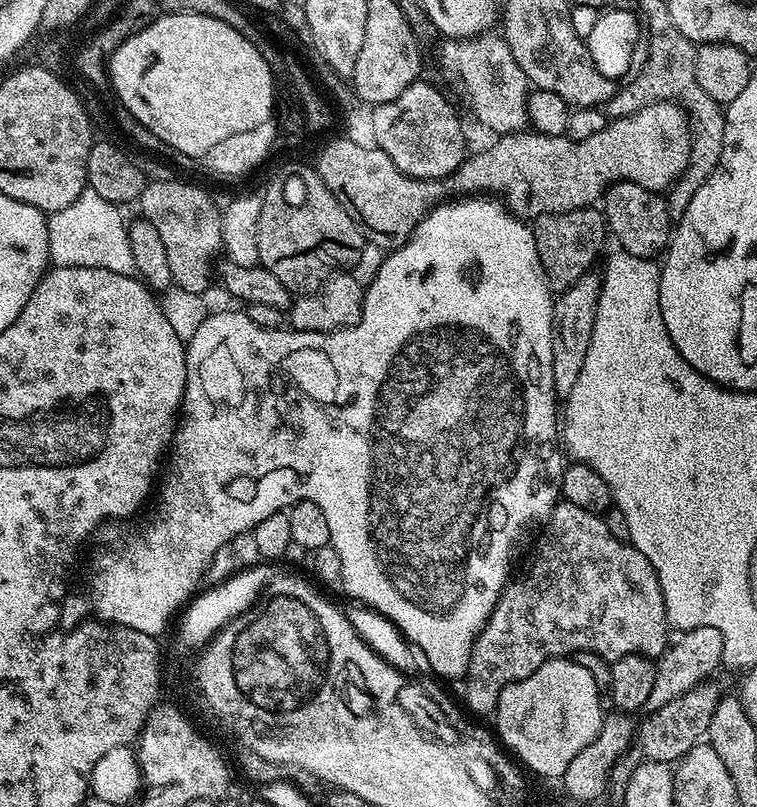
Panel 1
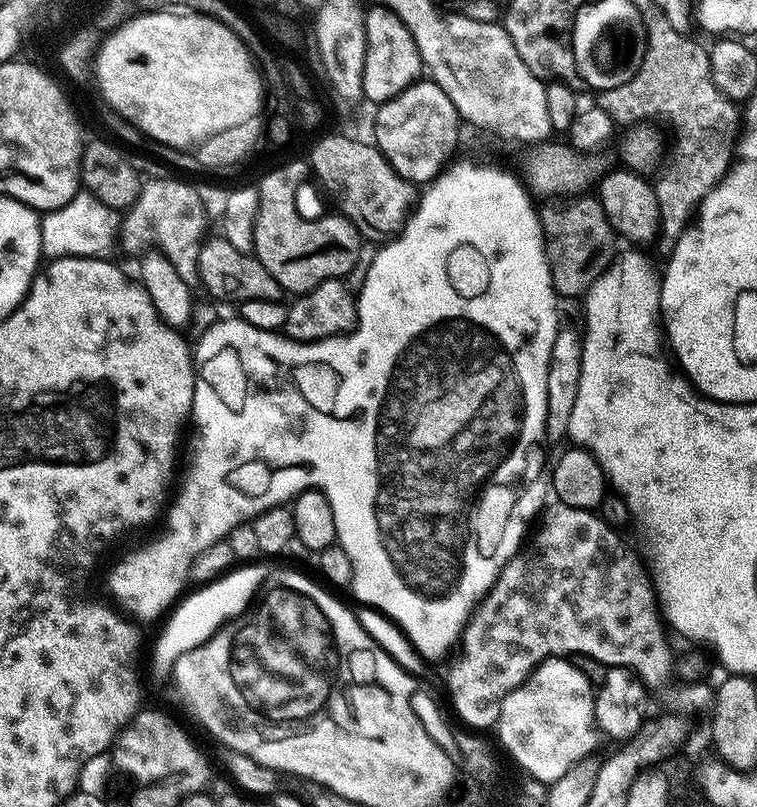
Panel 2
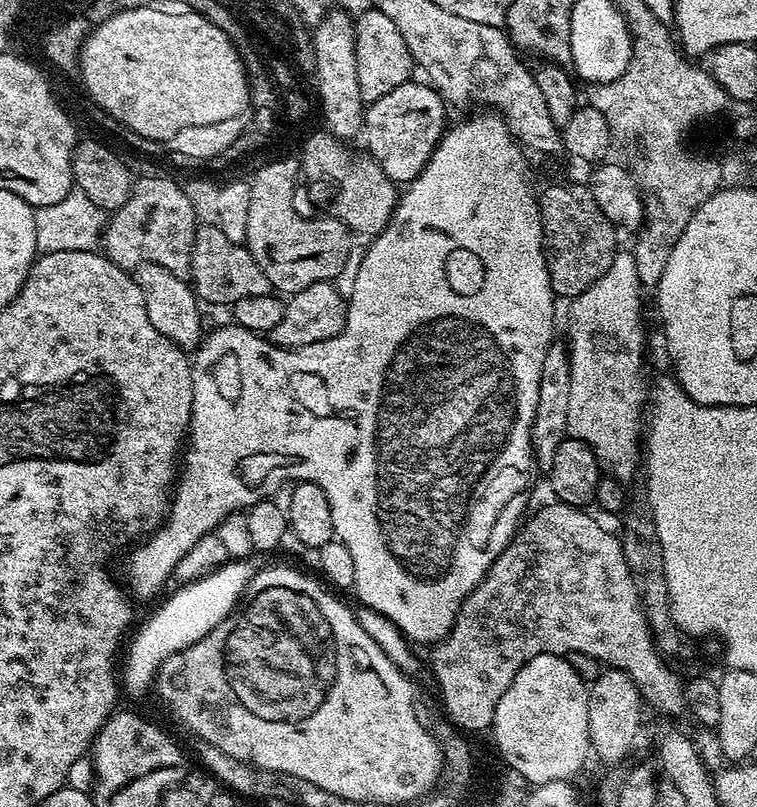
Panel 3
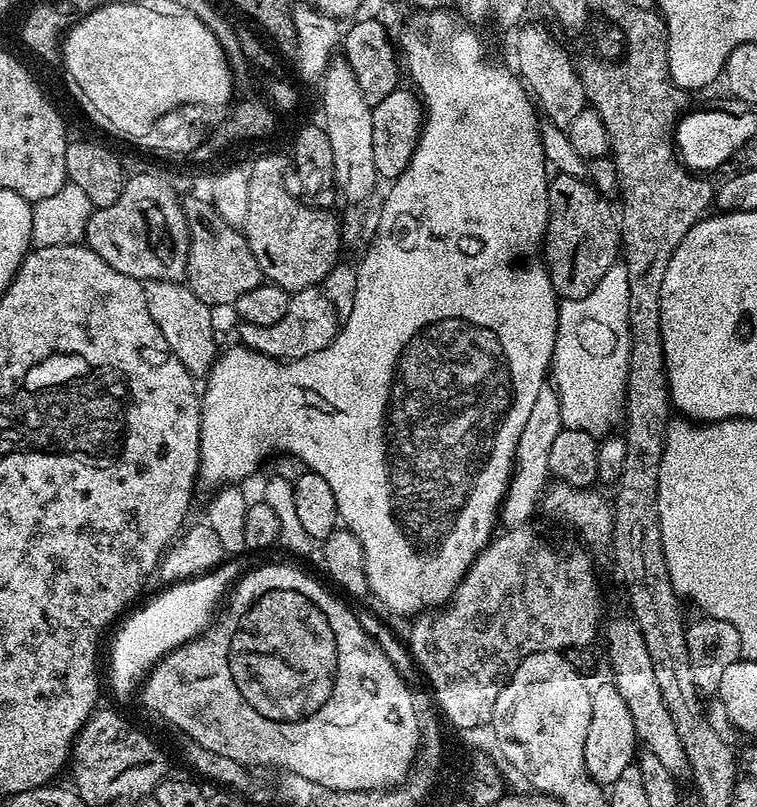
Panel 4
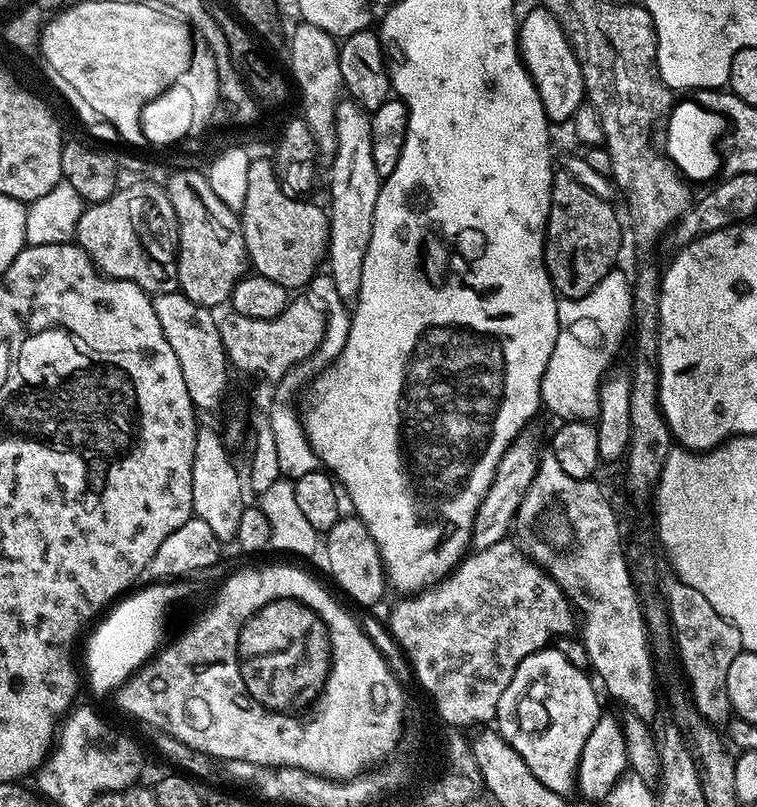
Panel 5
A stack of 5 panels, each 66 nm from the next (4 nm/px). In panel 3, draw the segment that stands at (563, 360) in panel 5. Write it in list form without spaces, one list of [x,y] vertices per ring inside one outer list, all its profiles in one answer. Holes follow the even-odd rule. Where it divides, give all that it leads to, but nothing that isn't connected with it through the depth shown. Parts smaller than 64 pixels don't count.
[[[617,251],[616,257],[610,262],[610,266],[606,270],[606,274],[602,274],[602,278],[598,278],[598,282],[594,282],[583,292],[581,296],[575,297],[571,301],[572,317],[568,320],[568,340],[566,347],[568,349],[568,357],[570,358],[570,418],[568,419],[568,436],[573,440],[581,440],[590,446],[590,450],[594,450],[594,454],[599,458],[601,465],[610,467],[611,475],[620,478],[623,477],[624,468],[628,472],[632,472],[636,468],[636,463],[640,460],[640,435],[644,432],[644,403],[648,400],[648,388],[644,385],[644,324],[640,321],[640,295],[642,289],[640,287],[640,279],[638,278],[638,270],[636,263],[632,257],[631,251]]]

